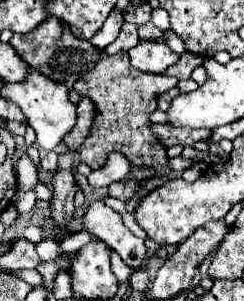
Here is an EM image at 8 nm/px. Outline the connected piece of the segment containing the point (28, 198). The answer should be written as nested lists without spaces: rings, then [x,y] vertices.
[[[27,191],[27,193],[17,193],[17,211],[19,213],[27,213],[35,207],[37,203],[37,195],[35,191]]]

